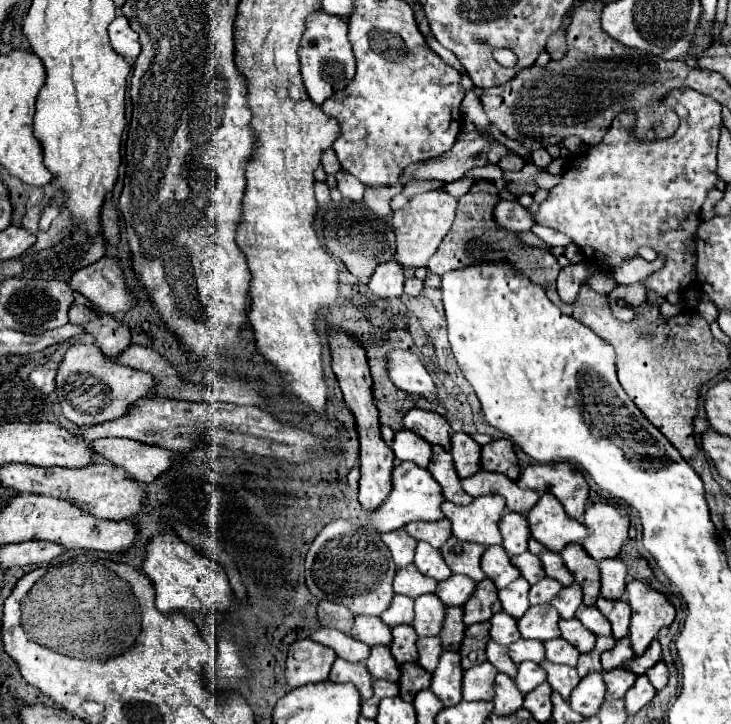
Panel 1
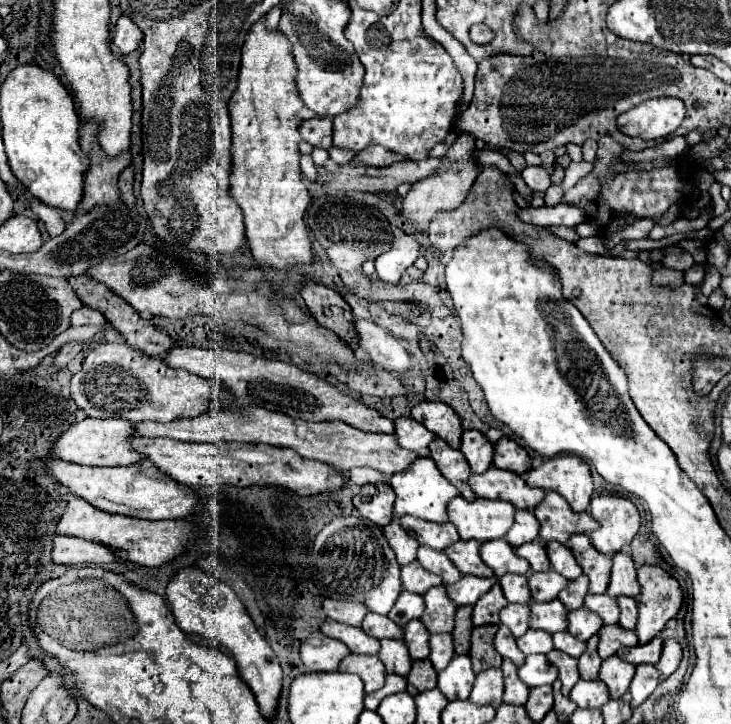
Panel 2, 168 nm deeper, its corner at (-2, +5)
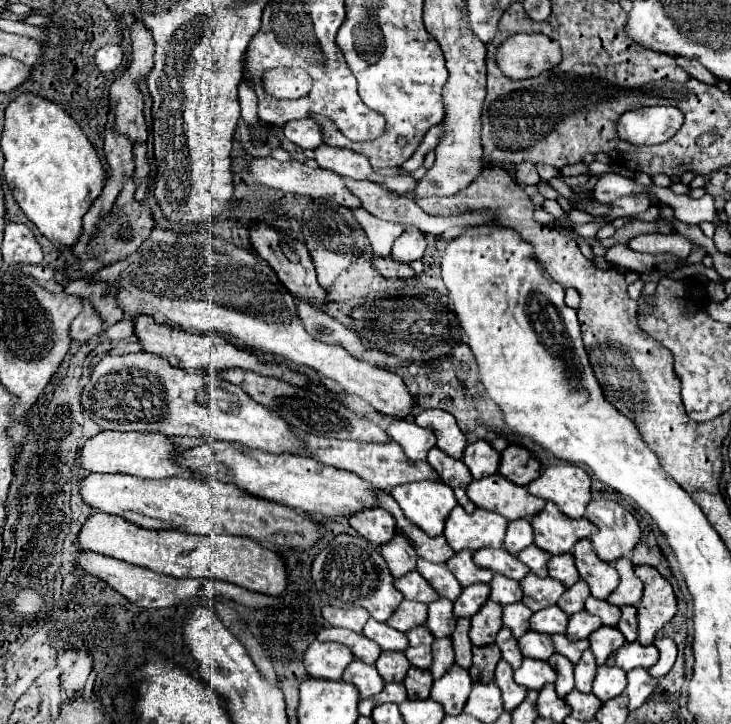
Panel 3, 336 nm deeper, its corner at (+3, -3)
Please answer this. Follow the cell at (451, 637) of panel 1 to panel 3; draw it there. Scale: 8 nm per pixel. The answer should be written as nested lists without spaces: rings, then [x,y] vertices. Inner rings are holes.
[[[457,619],[457,627],[451,635],[453,647],[455,647],[455,663],[463,669],[471,667],[471,641],[469,641],[469,629],[471,629],[471,619]]]

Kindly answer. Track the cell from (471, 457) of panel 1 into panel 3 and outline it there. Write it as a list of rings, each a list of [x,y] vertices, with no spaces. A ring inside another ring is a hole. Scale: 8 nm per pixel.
[[[487,441],[471,443],[463,453],[463,463],[469,467],[473,479],[483,479],[497,473],[499,461],[501,461],[501,453],[495,451],[493,455],[493,447]]]

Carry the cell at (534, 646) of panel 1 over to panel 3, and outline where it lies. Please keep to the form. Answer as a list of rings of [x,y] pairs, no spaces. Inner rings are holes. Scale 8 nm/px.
[[[527,631],[519,639],[519,649],[523,657],[533,657],[533,659],[549,659],[555,653],[551,635],[547,633],[537,633],[537,631]]]

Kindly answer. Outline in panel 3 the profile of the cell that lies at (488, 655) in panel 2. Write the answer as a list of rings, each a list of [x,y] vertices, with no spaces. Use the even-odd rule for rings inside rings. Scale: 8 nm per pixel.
[[[497,645],[473,647],[473,665],[469,669],[473,683],[491,683],[499,659],[501,659],[501,651]]]

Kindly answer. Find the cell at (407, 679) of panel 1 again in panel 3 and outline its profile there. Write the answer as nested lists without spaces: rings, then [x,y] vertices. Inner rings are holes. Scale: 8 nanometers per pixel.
[[[411,667],[403,683],[407,687],[409,699],[427,699],[431,685],[433,685],[433,677],[429,671],[421,671],[417,667]]]

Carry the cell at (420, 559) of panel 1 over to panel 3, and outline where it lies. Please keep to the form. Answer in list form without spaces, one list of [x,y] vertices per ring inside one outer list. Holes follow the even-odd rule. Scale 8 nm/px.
[[[425,559],[417,561],[417,571],[435,587],[435,591],[439,593],[439,597],[451,599],[455,601],[461,593],[461,585],[459,581],[453,577],[453,573],[447,569],[447,565],[435,565],[435,563],[427,563]]]

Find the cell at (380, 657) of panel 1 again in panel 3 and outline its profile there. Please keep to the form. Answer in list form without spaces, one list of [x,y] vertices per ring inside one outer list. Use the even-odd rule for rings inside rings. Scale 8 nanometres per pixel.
[[[383,651],[377,659],[377,671],[385,681],[403,681],[411,663],[405,653],[399,651]]]

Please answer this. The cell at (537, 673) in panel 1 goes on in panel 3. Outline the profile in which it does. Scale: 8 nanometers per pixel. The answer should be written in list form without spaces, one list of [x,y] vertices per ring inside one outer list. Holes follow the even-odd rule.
[[[525,657],[523,665],[515,671],[515,681],[527,689],[541,689],[545,683],[555,683],[555,671],[547,661]]]

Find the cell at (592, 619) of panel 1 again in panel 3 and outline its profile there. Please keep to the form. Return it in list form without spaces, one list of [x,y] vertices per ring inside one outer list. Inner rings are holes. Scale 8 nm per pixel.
[[[589,597],[587,603],[585,603],[585,609],[597,617],[601,617],[603,625],[617,625],[619,623],[619,617],[621,617],[621,609],[607,603],[607,601],[601,601],[601,599],[595,599],[595,597]]]

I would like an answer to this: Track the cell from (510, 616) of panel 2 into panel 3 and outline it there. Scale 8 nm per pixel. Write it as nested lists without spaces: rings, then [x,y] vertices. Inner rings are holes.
[[[513,603],[503,607],[503,623],[513,631],[515,639],[519,639],[523,633],[529,631],[529,619],[533,611],[525,607],[523,603]]]

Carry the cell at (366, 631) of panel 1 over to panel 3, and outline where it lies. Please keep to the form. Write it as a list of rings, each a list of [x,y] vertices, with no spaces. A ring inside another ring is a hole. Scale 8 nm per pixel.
[[[369,619],[363,633],[373,639],[375,643],[381,645],[381,649],[395,649],[395,651],[405,651],[407,647],[407,637],[395,629],[391,629],[387,623],[377,623],[375,619]]]

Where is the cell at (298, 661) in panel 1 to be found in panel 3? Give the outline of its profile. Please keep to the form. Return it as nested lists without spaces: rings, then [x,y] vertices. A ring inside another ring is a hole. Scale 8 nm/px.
[[[313,641],[305,653],[305,669],[311,677],[319,679],[341,679],[347,665],[353,661],[349,647],[341,643]]]

